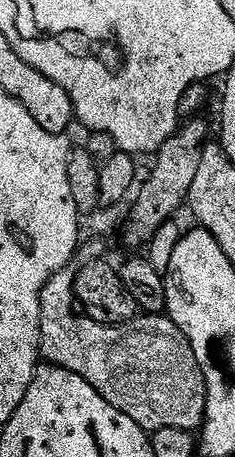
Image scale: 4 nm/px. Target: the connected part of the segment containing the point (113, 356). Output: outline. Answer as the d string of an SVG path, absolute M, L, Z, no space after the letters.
M60 271L44 286L40 294L40 338L42 347L40 356L45 363L55 364L57 368L72 370L80 374L88 386L92 386L109 404L116 406L120 414L128 414L147 434L160 431L161 428L188 430L201 429L206 416L206 383L192 354L188 338L170 321L166 314L139 314L126 324L97 324L85 314L73 316L66 305L68 300L68 276Z

